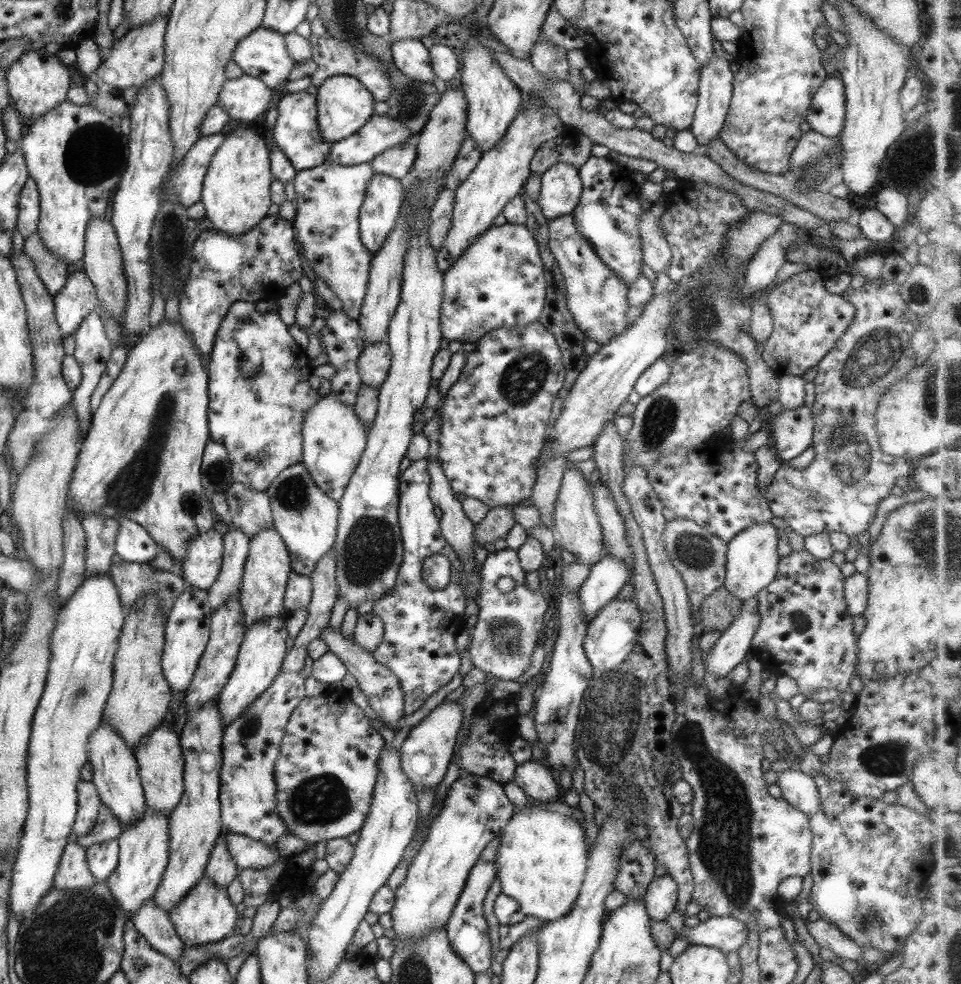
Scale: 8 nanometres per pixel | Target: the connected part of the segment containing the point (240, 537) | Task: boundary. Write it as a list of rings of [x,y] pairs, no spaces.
[[[229,525],[228,527],[222,536],[223,554],[218,575],[206,590],[207,604],[211,612],[221,608],[230,598],[239,594],[243,565],[248,553],[250,538],[241,531]]]

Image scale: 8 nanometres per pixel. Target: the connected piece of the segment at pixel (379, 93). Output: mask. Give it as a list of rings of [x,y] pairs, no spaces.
[[[317,16],[310,22],[310,34],[308,39],[311,50],[310,58],[317,64],[317,70],[309,76],[313,86],[318,87],[331,76],[343,75],[356,78],[377,102],[383,102],[390,97],[392,91],[390,78],[386,75],[386,66],[379,59],[367,56],[363,52],[355,53],[347,44],[331,38]]]

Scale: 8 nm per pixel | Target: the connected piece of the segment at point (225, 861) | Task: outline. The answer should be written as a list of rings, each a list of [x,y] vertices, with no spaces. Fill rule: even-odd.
[[[225,830],[216,840],[214,847],[211,849],[207,865],[205,866],[205,877],[217,886],[217,889],[227,889],[227,885],[235,879],[239,870],[235,867],[235,861],[229,856],[224,844]]]

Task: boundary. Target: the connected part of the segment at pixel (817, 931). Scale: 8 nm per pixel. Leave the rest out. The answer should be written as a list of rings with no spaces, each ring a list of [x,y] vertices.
[[[818,919],[814,922],[806,922],[805,928],[819,949],[829,949],[836,957],[860,962],[864,948],[855,945],[851,939],[847,939],[834,924]]]

